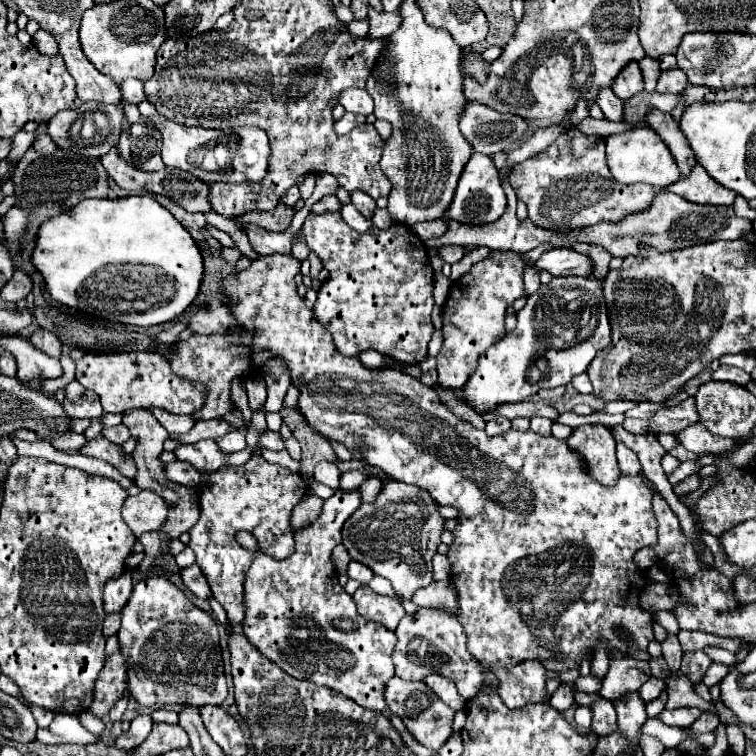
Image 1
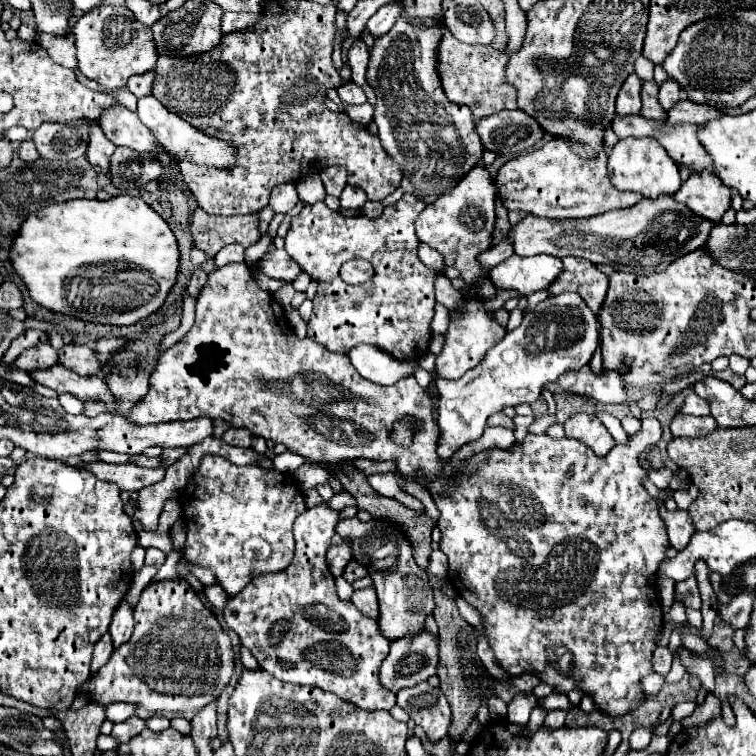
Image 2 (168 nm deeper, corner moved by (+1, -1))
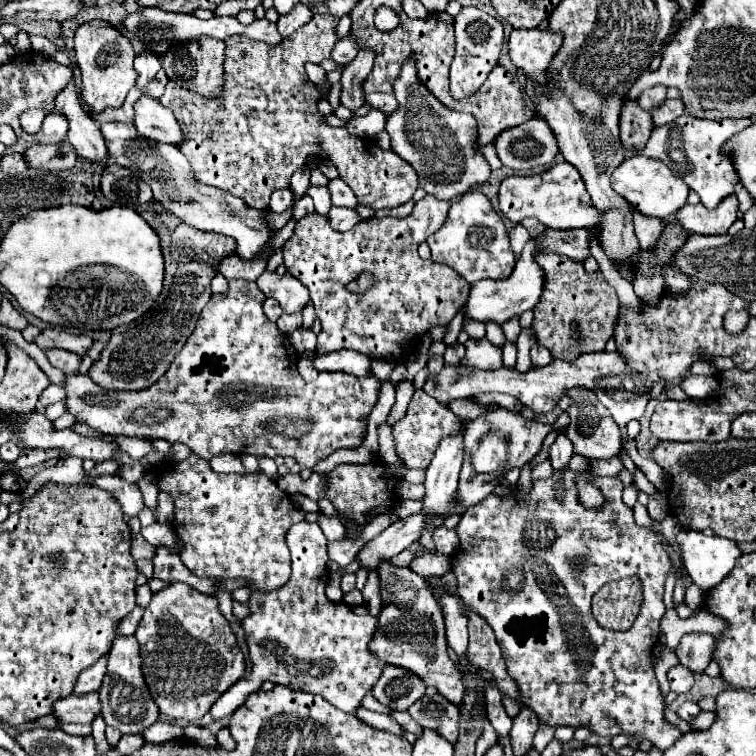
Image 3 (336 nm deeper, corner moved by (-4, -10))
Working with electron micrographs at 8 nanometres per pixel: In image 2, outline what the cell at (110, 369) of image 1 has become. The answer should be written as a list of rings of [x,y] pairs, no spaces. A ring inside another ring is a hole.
[[[64,344],[58,350],[58,362],[76,374],[98,374],[102,370],[102,364],[96,360],[96,352],[90,346]]]

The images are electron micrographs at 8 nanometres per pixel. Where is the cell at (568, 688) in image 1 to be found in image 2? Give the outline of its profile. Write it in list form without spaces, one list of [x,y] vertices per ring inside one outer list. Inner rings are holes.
[[[554,710],[554,712],[546,714],[544,728],[548,728],[548,730],[556,730],[556,728],[562,728],[564,722],[566,722],[566,710]]]

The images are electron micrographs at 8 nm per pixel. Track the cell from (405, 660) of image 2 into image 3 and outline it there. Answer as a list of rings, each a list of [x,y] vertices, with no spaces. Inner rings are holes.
[[[385,667],[373,687],[373,695],[379,703],[395,711],[407,711],[419,697],[425,695],[425,683],[401,667]]]

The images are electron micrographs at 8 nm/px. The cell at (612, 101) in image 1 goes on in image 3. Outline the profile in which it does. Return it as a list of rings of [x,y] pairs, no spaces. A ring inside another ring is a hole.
[[[681,115],[679,119],[663,125],[663,127],[653,127],[651,139],[647,141],[647,147],[639,151],[639,155],[645,157],[655,157],[665,161],[675,175],[679,175],[689,189],[693,189],[705,207],[713,209],[717,203],[731,195],[735,185],[739,183],[739,177],[727,157],[719,153],[721,145],[735,133],[743,131],[747,125],[751,125],[749,119],[723,119],[723,121],[707,121],[707,119],[695,119],[691,115]]]

